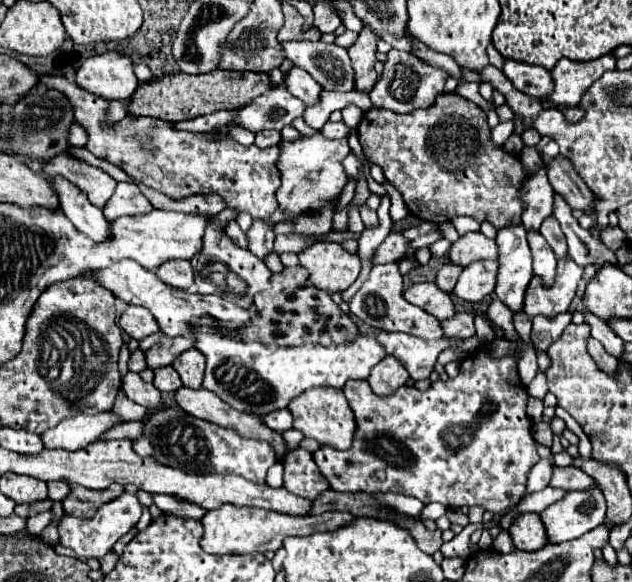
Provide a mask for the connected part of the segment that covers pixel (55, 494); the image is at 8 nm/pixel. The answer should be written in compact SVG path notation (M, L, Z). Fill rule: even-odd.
M54 480L54 482L48 482L48 496L52 498L52 500L64 500L66 498L66 494L70 492L70 488L68 488L68 482L62 482L62 480Z

